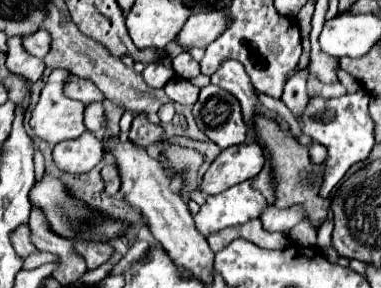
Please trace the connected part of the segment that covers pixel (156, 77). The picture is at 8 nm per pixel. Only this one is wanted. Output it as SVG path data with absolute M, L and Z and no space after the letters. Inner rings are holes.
M147 64L143 70L143 78L151 88L163 88L173 78L173 72L163 64Z

